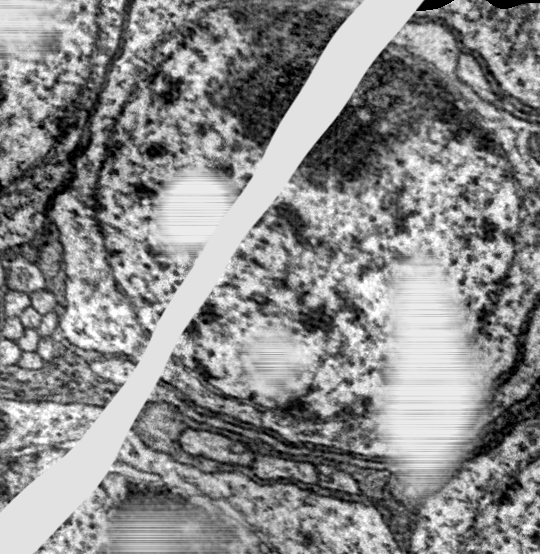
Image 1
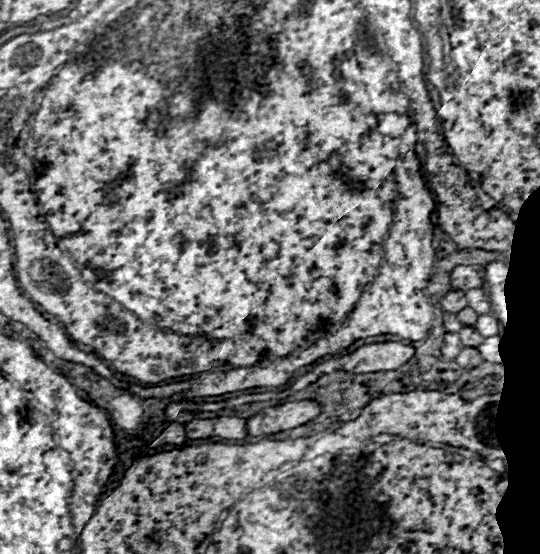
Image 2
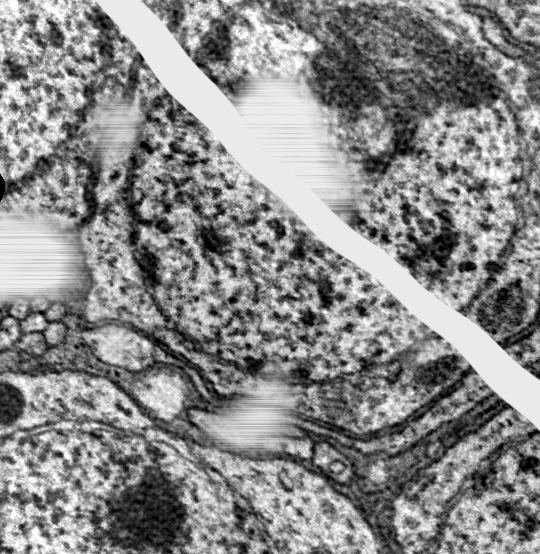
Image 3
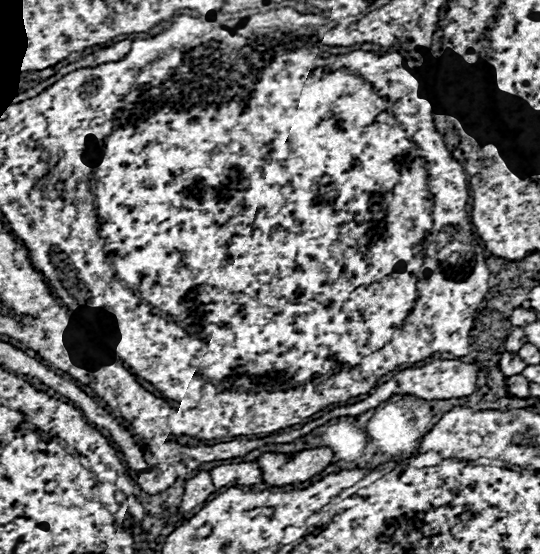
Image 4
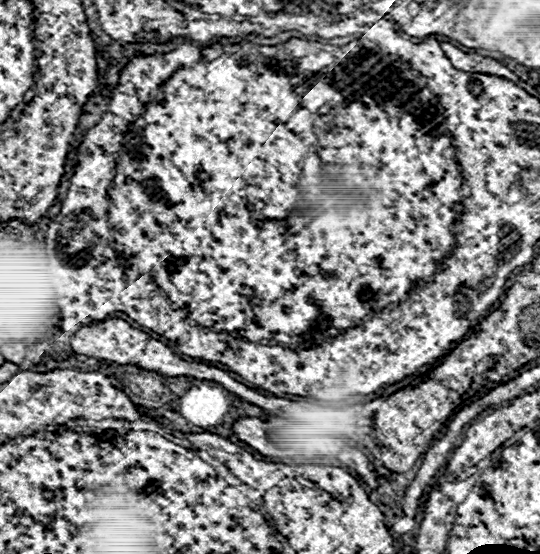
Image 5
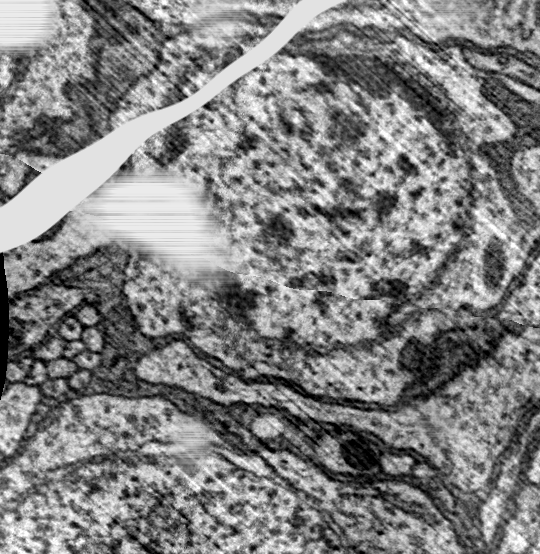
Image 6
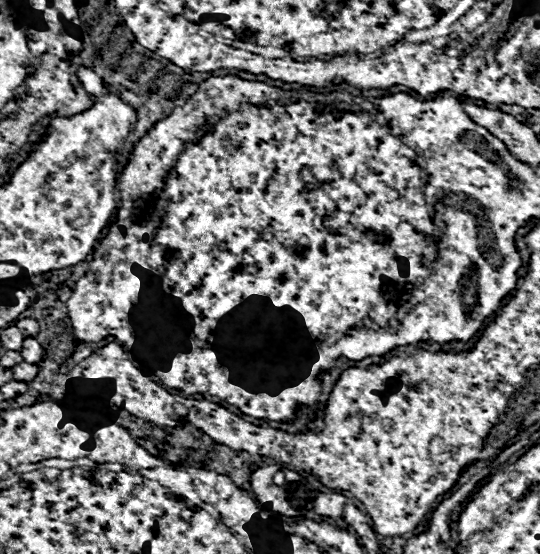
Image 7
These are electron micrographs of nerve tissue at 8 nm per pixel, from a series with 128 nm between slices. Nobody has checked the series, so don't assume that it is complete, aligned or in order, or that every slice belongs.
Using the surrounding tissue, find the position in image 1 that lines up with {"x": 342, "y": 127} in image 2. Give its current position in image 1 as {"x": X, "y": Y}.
{"x": 182, "y": 167}

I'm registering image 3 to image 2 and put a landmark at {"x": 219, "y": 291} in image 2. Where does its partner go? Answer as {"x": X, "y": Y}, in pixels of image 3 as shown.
{"x": 310, "y": 331}

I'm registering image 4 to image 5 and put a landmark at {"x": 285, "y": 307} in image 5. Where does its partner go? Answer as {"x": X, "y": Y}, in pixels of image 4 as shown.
{"x": 268, "y": 344}

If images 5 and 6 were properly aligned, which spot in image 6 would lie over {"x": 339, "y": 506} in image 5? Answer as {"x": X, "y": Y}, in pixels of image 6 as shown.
{"x": 413, "y": 515}

